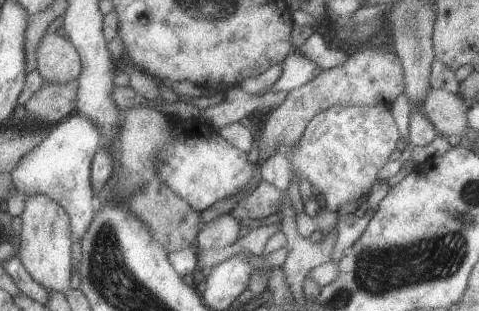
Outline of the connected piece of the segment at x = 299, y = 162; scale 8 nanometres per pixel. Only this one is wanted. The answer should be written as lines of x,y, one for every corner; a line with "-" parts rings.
383,102
369,107
333,106
309,120
297,148
291,146
288,154
277,151
265,158
260,163
260,176
278,190
286,190
293,175
303,176
324,198
324,208
337,212
341,205
366,197
371,191
371,185
377,181
377,172
388,161
399,137
390,108

